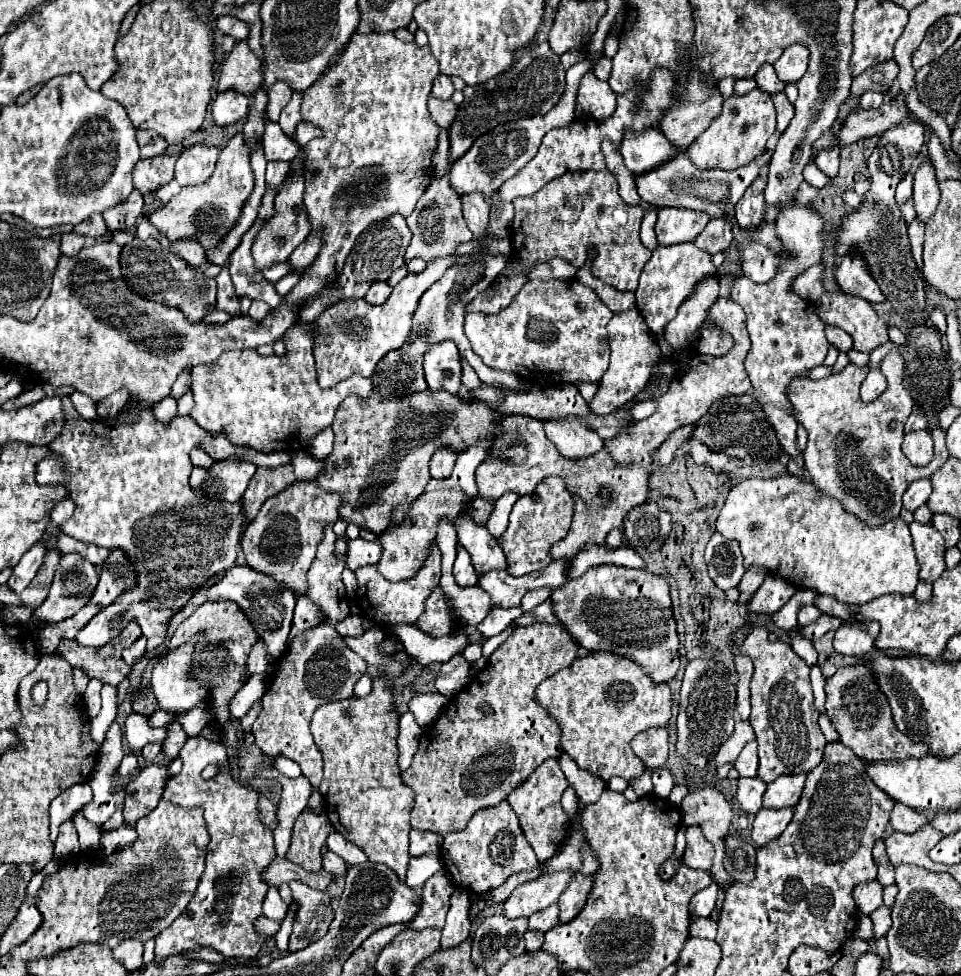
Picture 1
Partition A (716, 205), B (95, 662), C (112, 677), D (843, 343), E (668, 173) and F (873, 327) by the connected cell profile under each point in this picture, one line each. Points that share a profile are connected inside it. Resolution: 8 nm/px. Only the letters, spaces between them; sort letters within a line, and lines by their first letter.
A E
B C
D
F

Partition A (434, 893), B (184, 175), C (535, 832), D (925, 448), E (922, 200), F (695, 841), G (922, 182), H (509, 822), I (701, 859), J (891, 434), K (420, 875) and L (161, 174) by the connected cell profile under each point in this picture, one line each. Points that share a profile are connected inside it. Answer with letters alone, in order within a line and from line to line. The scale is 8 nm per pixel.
A
B
C
D
E G
F I
H
J
K
L

